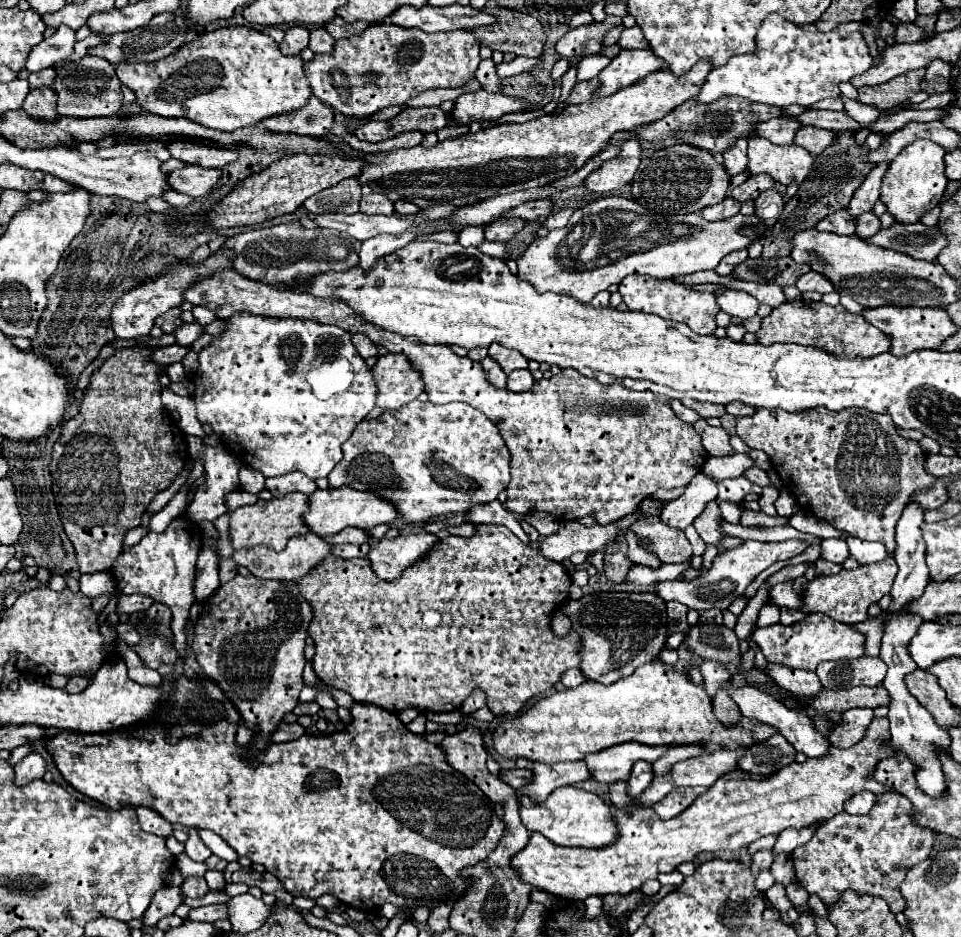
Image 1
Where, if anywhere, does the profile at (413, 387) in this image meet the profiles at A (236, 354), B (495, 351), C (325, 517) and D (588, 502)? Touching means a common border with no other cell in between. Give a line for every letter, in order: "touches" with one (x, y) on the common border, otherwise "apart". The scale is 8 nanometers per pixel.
A: touches (375, 385)
B: apart
C: apart
D: touches (411, 365)

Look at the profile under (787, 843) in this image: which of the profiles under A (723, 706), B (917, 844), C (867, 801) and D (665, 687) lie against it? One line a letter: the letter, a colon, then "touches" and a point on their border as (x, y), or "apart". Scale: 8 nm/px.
A: apart
B: touches (805, 842)
C: apart
D: apart

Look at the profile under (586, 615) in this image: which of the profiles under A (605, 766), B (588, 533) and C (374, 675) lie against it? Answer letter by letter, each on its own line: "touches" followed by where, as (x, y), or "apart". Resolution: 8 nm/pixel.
A: apart
B: apart
C: touches (578, 647)

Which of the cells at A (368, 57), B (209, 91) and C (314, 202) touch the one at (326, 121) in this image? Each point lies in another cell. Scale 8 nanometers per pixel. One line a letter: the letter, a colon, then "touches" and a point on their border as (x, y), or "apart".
A: touches (323, 101)
B: touches (287, 113)
C: apart

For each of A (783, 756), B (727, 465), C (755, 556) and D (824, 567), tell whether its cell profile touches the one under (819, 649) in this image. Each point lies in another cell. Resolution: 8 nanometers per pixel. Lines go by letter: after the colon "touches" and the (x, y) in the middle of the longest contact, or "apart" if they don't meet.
A: apart
B: apart
C: apart
D: apart

